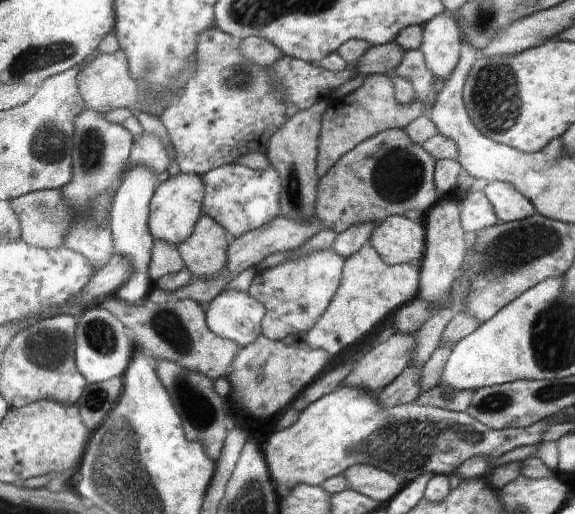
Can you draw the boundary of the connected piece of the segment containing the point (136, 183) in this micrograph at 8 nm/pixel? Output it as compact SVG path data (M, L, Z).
M136 165L127 171L125 181L115 196L114 211L111 212L115 250L124 255L125 259L130 259L135 268L133 278L119 290L117 296L131 305L140 302L148 294L146 292L148 290L148 264L151 264L150 250L153 250L152 244L155 244L155 237L150 231L150 204L151 199L154 198L156 184L158 184L156 175L146 165L143 167Z

